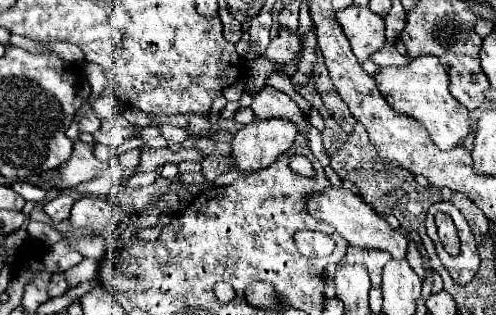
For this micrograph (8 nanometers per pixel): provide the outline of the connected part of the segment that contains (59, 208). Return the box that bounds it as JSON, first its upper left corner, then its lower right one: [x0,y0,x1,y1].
[45,193,75,221]

